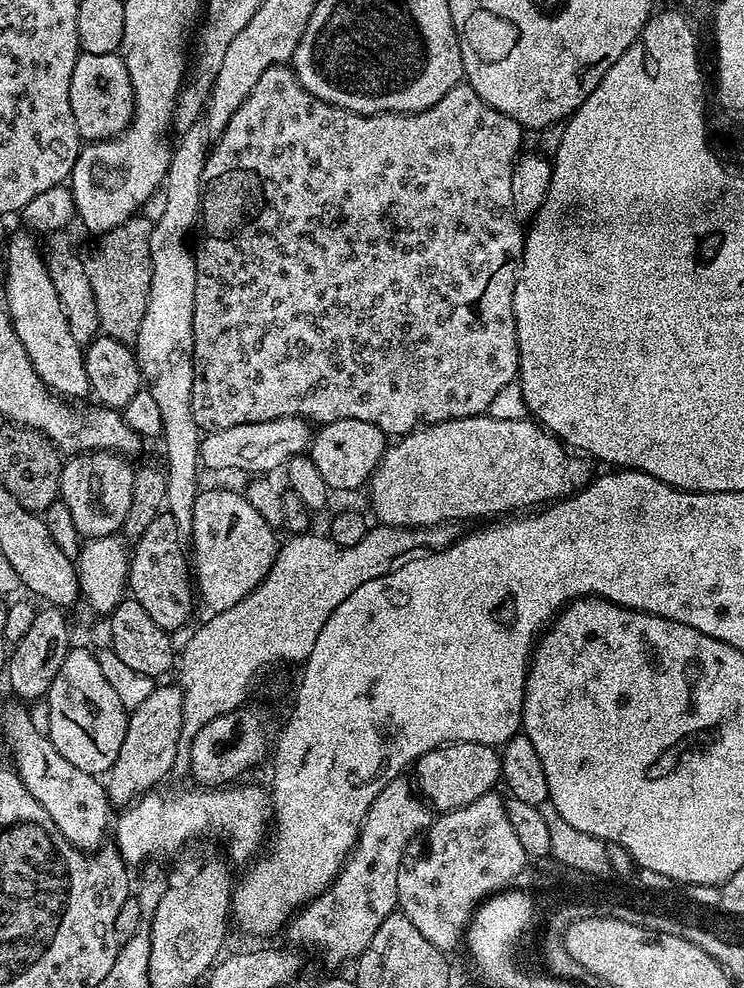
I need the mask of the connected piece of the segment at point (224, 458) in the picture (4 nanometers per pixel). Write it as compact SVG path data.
M300 416L274 418L270 422L250 422L218 428L200 441L200 464L216 472L248 472L272 474L275 468L287 465L291 456L307 453L314 435L309 421Z

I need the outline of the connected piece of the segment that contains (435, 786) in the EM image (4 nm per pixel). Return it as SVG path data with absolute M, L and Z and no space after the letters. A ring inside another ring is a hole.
M446 744L442 748L435 748L416 761L415 772L415 787L437 813L461 808L482 798L502 780L500 752L491 744Z

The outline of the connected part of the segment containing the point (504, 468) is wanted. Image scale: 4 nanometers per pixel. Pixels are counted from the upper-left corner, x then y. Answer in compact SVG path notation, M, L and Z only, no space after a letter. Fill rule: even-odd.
M487 414L482 416L467 416L457 420L443 420L440 424L429 424L421 426L415 432L409 432L407 436L401 436L386 451L380 459L380 465L374 470L370 483L367 485L366 493L372 499L371 515L377 516L380 524L389 524L395 528L434 528L437 524L450 524L468 520L471 516L488 516L484 518L496 518L501 514L512 514L517 510L532 510L537 506L547 505L557 500L567 500L569 496L579 492L593 479L593 461L569 450L558 437L552 435L547 428L540 427L535 420L529 418L518 422L501 422Z

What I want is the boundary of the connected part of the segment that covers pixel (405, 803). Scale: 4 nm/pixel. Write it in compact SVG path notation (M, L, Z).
M407 779L391 780L386 790L374 798L356 845L336 875L336 881L321 896L308 901L286 925L289 938L301 944L296 946L317 948L328 964L355 961L369 946L378 926L391 912L397 911L398 874L406 846L427 832L434 819L433 809L418 795L413 781Z

